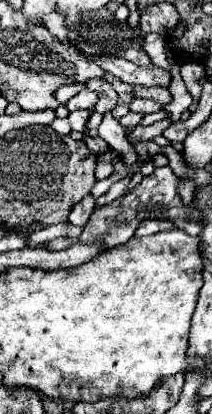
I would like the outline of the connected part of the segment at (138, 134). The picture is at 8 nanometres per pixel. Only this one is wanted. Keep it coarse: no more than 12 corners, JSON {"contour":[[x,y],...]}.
{"contour":[[159,120],[151,126],[137,126],[127,134],[127,142],[151,140],[159,136],[171,120]]}

